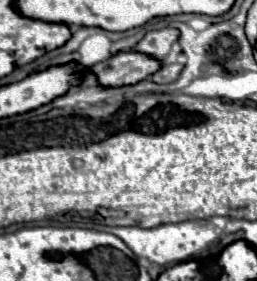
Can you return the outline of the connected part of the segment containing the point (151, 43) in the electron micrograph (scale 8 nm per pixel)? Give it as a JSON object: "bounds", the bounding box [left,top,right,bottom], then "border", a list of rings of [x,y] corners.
{"bounds":[134,28,178,62],"border":[[[174,28],[152,30],[136,44],[134,50],[140,54],[150,54],[150,58],[158,58],[158,62],[164,62],[176,40],[178,40],[178,30]]]}

